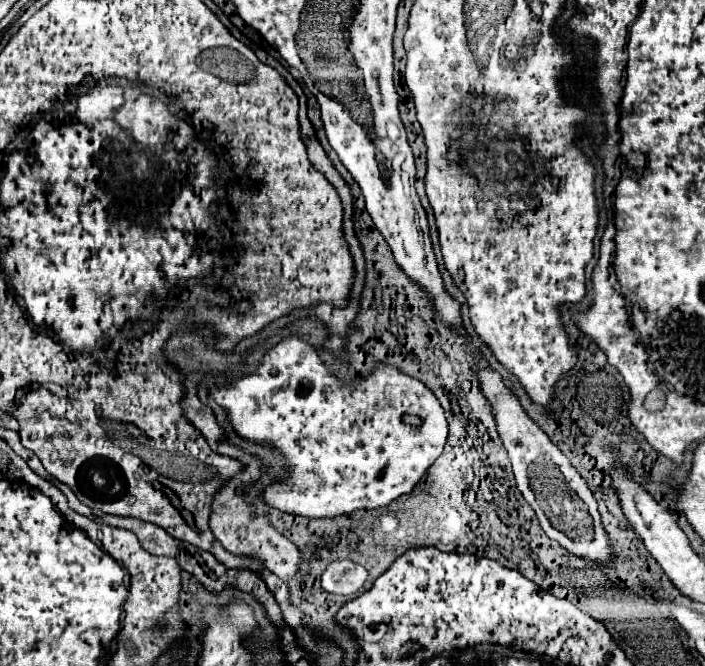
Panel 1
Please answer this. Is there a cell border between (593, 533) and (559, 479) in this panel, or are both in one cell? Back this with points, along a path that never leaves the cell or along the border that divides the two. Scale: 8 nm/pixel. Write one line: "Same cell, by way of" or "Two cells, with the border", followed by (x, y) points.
Same cell, by way of (569, 516)

